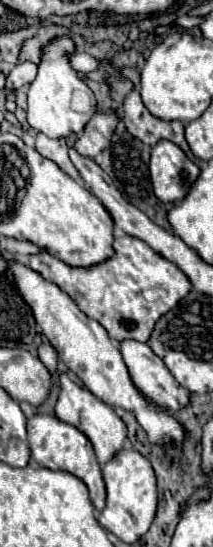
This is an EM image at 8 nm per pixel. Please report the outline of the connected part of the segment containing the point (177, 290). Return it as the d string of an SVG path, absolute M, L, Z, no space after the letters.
M119 236L113 240L115 256L89 268L69 268L47 252L31 254L29 268L65 290L73 290L75 304L93 320L97 320L113 340L133 338L147 342L157 320L169 312L191 290L189 278L169 260L159 256L143 240Z

